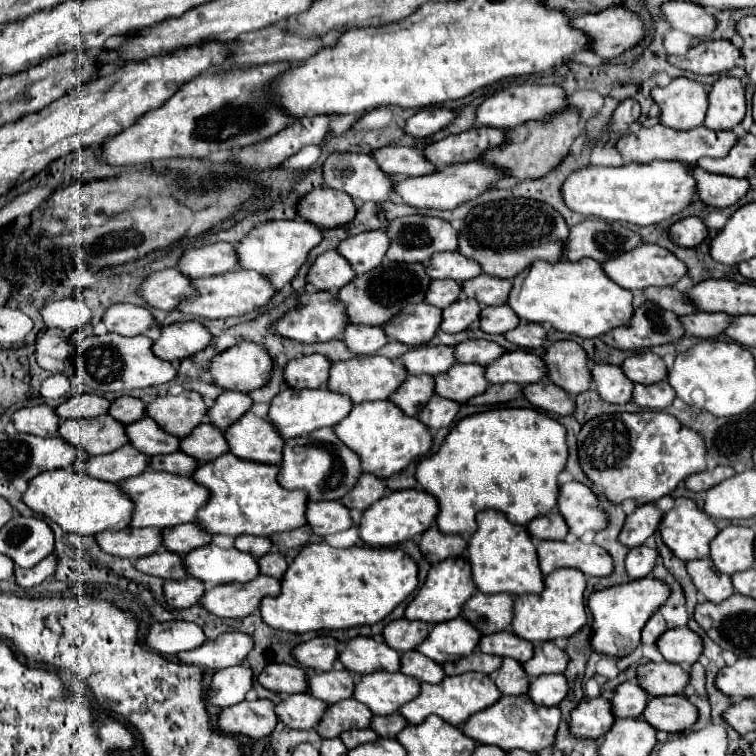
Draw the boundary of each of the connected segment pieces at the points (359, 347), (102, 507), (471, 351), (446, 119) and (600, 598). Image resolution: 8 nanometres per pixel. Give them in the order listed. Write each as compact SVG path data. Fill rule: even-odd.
M350 323L344 329L342 341L346 343L346 347L350 347L354 355L372 355L388 343L388 337L382 327L366 327Z
M74 467L46 471L28 481L28 489L22 495L22 501L42 517L52 519L62 527L64 533L78 535L96 535L106 529L124 529L130 523L132 507L130 499L120 491L116 483L98 481L94 477L78 473Z
M486 339L464 341L454 347L454 357L458 363L476 363L476 365L486 367L500 355L504 355L504 349L492 341L486 341Z
M428 107L428 109L420 109L416 115L412 115L406 125L404 131L412 137L428 137L434 135L436 131L440 131L442 127L450 125L454 119L454 111L444 109L444 107Z
M644 577L624 585L614 585L602 591L596 591L588 597L588 609L592 613L592 635L590 645L594 653L610 657L626 657L640 643L640 631L646 621L658 611L670 595L670 587L654 577Z

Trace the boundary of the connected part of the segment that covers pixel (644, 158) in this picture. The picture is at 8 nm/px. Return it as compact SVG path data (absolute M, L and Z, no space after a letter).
M664 125L654 127L642 127L636 133L628 133L618 141L618 151L624 161L628 163L650 163L656 159L662 161L680 161L686 165L696 165L700 157L726 157L730 147L734 147L736 135L732 131L712 131L702 127L690 129L690 131L676 131Z

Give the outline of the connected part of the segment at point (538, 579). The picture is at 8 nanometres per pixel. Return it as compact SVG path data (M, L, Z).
M488 509L476 515L478 529L470 537L466 547L466 561L472 567L472 581L478 591L482 593L510 593L510 595L524 595L524 593L542 593L544 589L544 575L538 571L538 555L532 537L528 535L526 527L518 527L506 519L506 515Z

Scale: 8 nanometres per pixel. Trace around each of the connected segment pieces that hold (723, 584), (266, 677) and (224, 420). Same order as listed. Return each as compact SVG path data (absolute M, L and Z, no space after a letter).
M710 559L690 561L686 563L686 567L688 567L688 575L692 583L696 585L698 593L702 593L708 601L722 603L724 599L728 599L734 593L730 577L718 573L714 565L710 563Z
M272 663L266 665L264 671L258 675L258 681L264 689L274 693L304 693L308 689L306 675L300 667L284 665L284 663Z
M224 391L216 399L216 403L208 409L208 421L224 431L230 427L234 421L238 421L246 411L250 411L252 399L246 393L236 393L236 391Z

